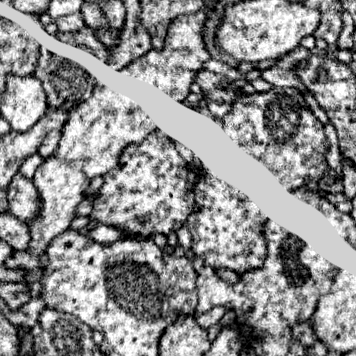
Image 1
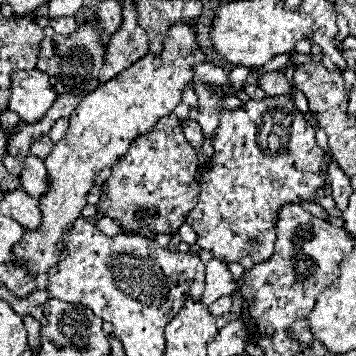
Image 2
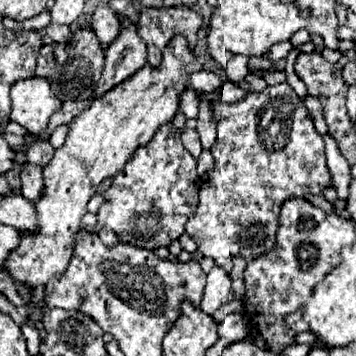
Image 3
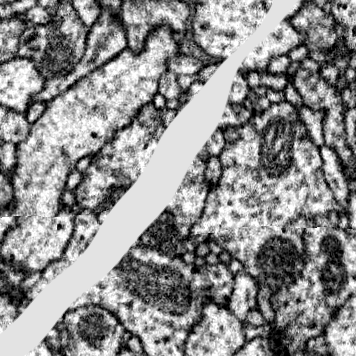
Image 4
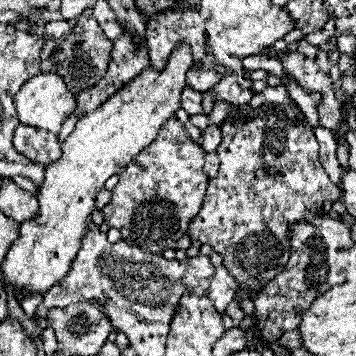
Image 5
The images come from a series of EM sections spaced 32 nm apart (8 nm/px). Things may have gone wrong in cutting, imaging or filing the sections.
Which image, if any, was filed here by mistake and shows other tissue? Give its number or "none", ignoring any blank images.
none

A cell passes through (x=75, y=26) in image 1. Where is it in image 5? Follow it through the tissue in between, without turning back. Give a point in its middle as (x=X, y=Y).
(x=62, y=28)

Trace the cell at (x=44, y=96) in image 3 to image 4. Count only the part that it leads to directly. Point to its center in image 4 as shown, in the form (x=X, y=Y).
(x=14, y=81)

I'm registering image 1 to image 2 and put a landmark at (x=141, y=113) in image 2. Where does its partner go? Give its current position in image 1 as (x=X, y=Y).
(x=132, y=124)

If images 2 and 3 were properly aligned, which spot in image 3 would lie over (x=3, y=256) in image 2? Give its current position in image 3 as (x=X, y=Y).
(x=3, y=266)

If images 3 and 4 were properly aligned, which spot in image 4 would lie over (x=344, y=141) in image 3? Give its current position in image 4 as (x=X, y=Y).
(x=342, y=158)

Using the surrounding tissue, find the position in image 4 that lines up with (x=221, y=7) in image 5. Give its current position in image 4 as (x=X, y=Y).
(x=215, y=13)

